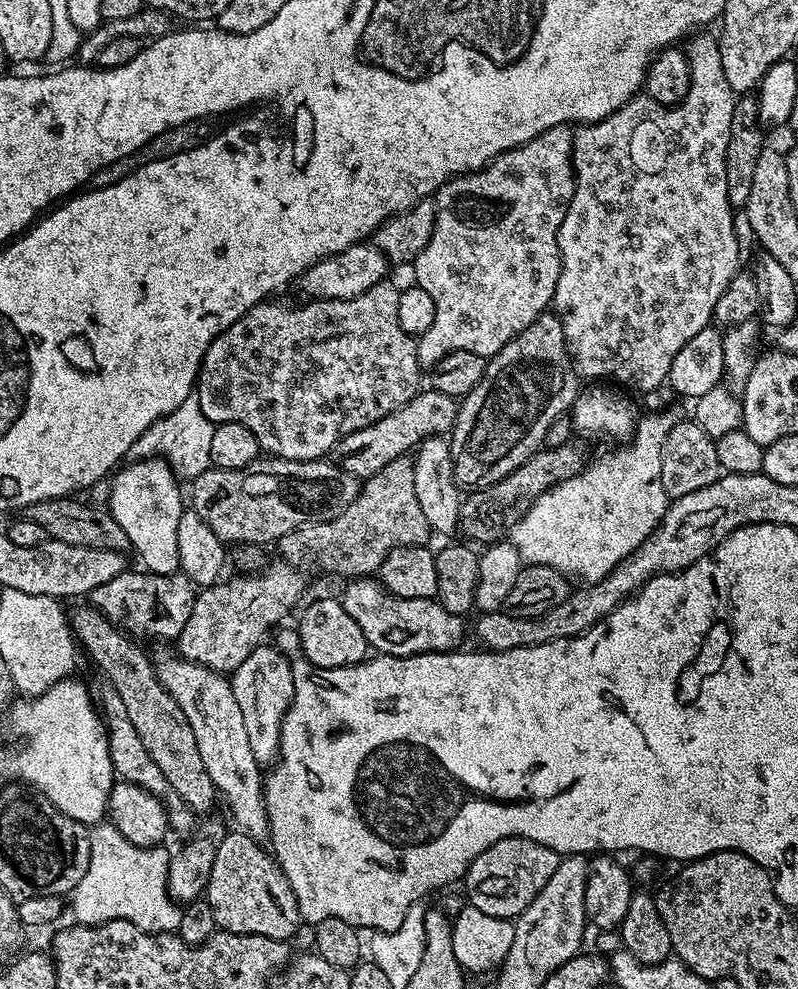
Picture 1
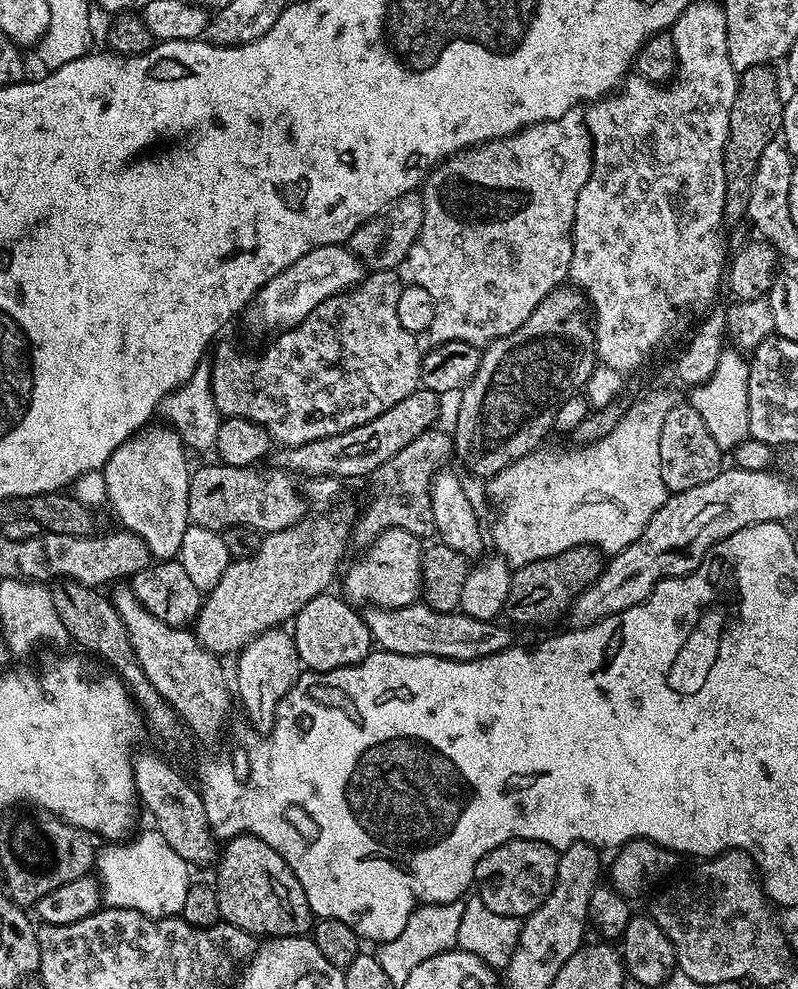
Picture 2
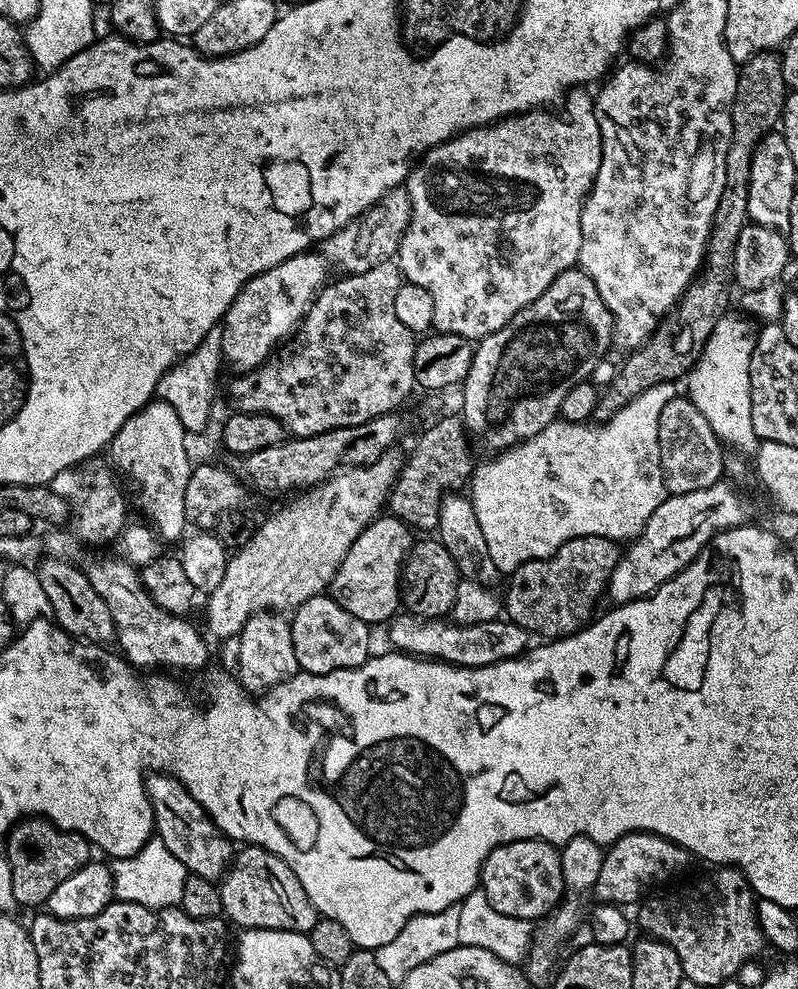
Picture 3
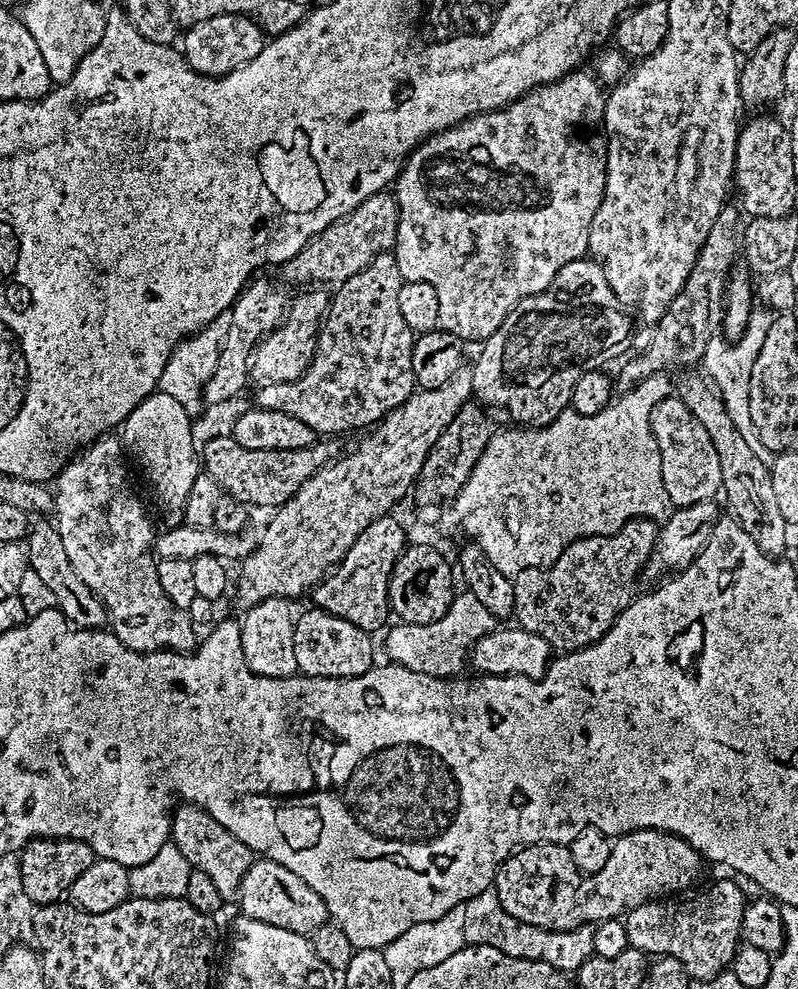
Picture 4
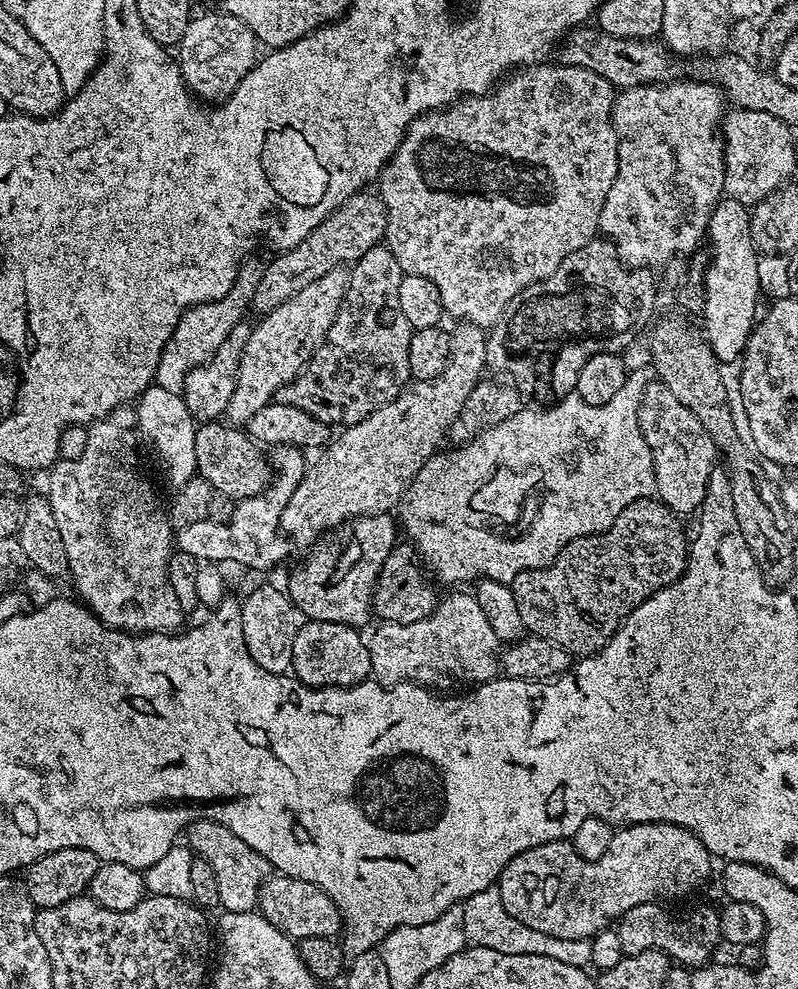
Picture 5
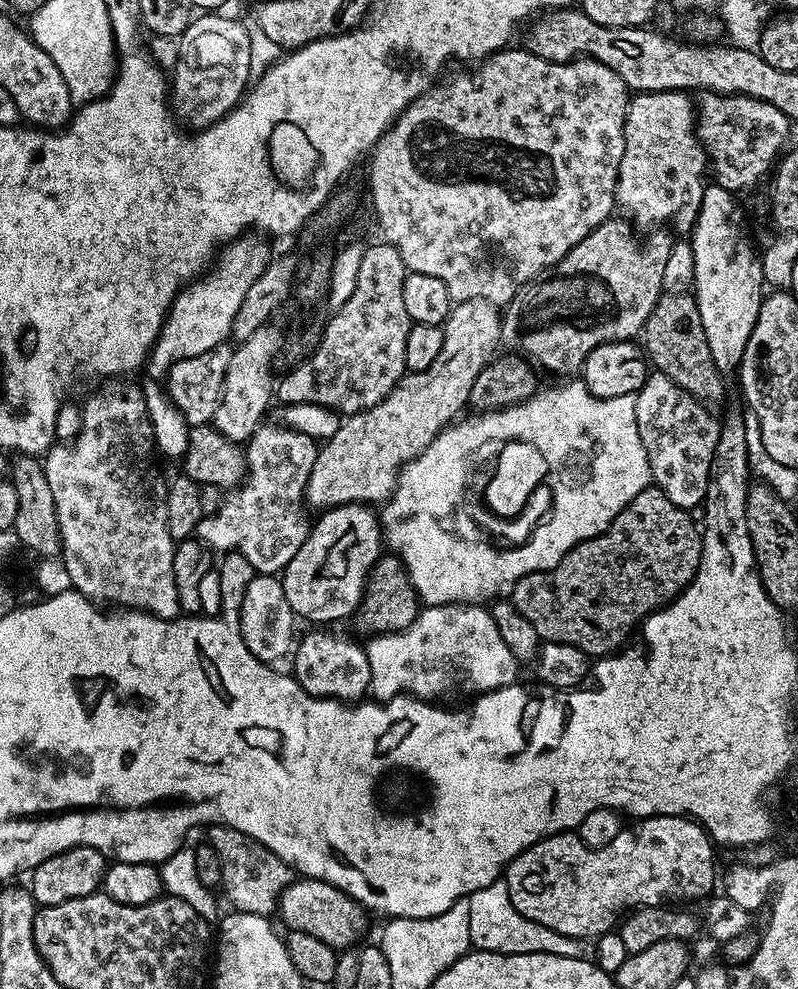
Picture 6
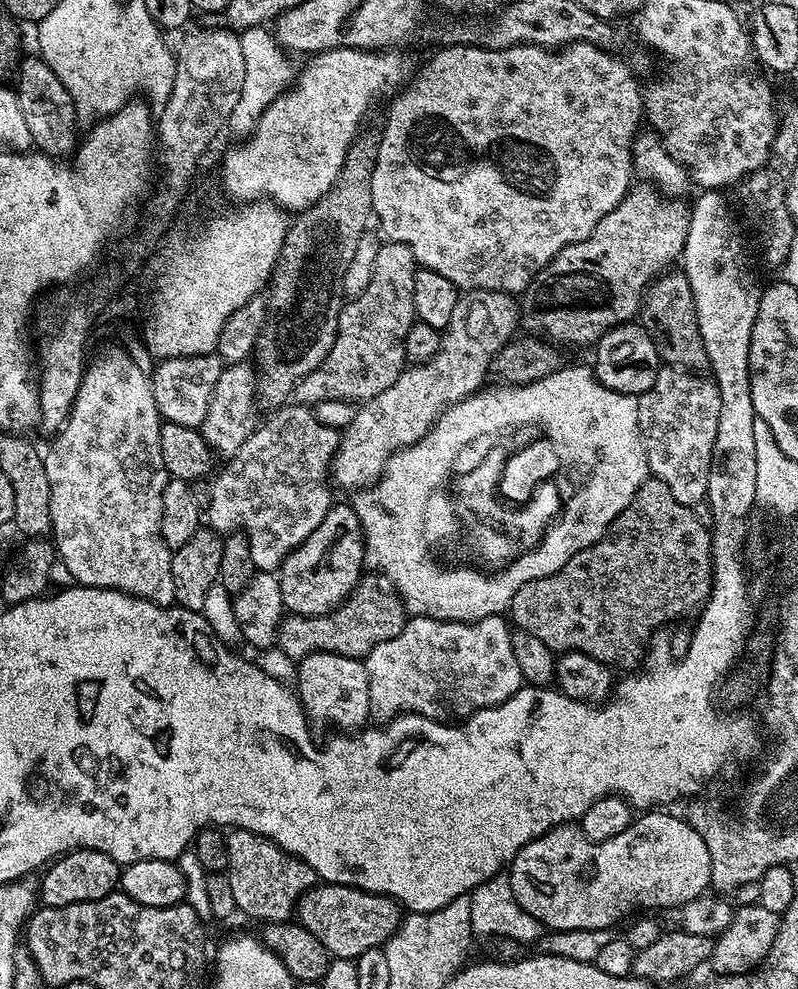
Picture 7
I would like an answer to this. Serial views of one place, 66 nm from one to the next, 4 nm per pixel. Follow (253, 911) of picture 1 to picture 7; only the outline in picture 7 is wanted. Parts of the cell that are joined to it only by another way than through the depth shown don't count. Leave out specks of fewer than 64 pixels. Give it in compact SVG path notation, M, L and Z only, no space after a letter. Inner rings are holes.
M320 882L309 889L296 903L295 919L318 942L322 942L329 957L355 961L366 950L381 947L400 929L401 905L379 892L363 892L345 884Z

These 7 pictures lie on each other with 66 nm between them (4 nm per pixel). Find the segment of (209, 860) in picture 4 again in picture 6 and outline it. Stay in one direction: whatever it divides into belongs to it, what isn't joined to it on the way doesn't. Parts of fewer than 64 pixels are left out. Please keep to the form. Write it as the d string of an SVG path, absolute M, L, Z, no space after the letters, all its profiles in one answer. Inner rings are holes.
M211 825L206 836L212 849L218 854L222 867L221 891L235 911L273 915L278 908L281 893L285 891L294 879L294 873L288 864L282 862L272 851L262 847L257 840L250 839L240 830L224 825Z

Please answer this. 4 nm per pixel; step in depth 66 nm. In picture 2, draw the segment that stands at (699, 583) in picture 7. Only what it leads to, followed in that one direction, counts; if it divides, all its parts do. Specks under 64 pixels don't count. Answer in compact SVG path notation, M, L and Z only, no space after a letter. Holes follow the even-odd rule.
M587 544L566 550L545 560L535 560L515 569L506 594L503 615L516 624L552 624L567 613L572 599L600 576L605 566L601 553Z

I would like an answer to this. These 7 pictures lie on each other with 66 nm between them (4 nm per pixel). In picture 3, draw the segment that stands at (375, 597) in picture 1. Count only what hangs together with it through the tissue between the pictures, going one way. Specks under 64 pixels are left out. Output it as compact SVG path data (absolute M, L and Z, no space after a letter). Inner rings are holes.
M397 614L392 617L386 631L388 631L388 640L392 643L389 645L393 649L417 658L435 658L446 664L459 664L461 668L481 668L497 664L515 656L525 655L530 647L529 632L507 618L497 618L490 622L478 622L477 624L458 624L448 618L425 618L411 614Z

